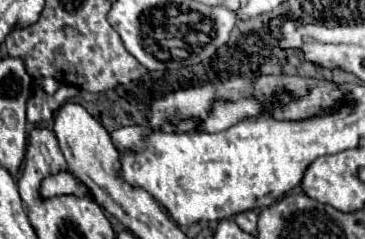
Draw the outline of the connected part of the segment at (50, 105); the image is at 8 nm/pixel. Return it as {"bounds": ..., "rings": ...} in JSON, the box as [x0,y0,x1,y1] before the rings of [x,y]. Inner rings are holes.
{"bounds":[27,85,79,125],"rings":[[[61,85],[61,89],[55,95],[47,95],[41,89],[37,89],[33,93],[33,97],[29,99],[27,105],[27,121],[31,125],[43,125],[49,123],[55,115],[55,111],[69,99],[75,97],[79,93],[79,88],[73,85]]]}

